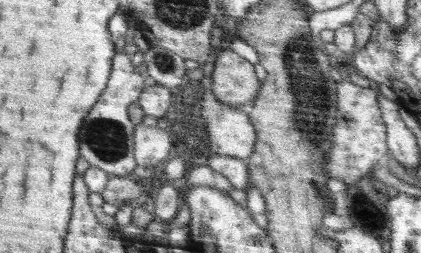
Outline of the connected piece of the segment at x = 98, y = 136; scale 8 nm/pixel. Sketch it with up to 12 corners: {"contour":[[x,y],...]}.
{"contour":[[130,55],[114,57],[106,90],[84,118],[80,156],[132,176],[144,86]]}

